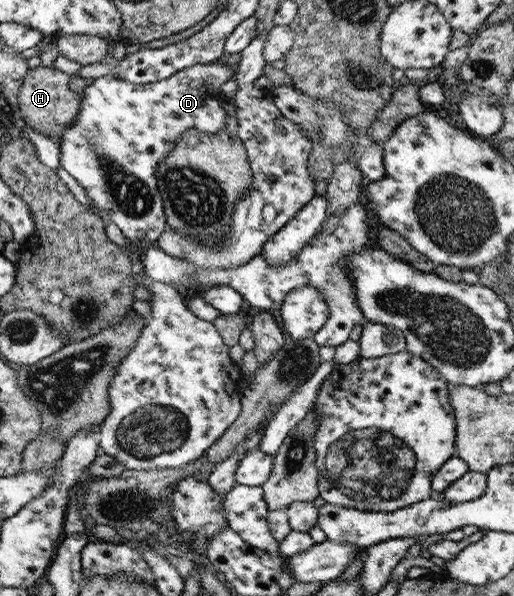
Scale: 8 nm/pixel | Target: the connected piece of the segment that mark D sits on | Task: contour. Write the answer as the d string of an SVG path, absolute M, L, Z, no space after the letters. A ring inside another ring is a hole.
M218 59L182 68L166 79L150 83L128 83L109 74L94 78L90 85L84 86L82 103L74 121L60 132L56 141L59 166L76 179L92 207L106 213L128 241L153 242L167 227L157 188L156 168L175 147L181 133L196 129L210 135L225 128L226 112L222 108L225 99L220 94L220 85L233 79L234 74L223 59Z

